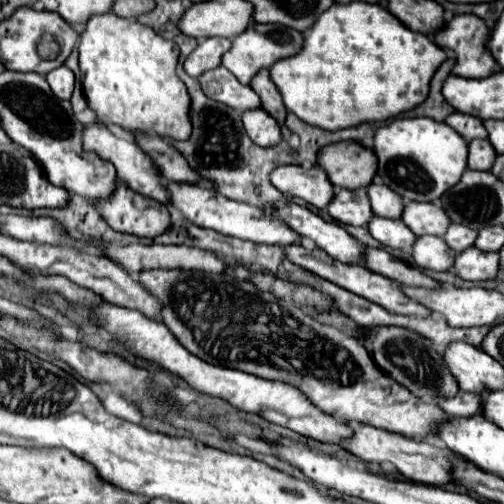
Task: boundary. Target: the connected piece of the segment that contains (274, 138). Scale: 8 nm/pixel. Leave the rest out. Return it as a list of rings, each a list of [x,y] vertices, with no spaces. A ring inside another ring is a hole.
[[[264,109],[246,111],[242,115],[242,121],[244,121],[244,127],[248,131],[248,137],[256,145],[260,145],[260,147],[274,147],[276,143],[282,141],[280,125]]]

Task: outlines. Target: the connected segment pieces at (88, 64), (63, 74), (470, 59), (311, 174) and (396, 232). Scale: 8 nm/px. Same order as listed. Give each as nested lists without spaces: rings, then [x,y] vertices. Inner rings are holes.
[[[106,13],[94,15],[86,23],[78,51],[84,97],[104,125],[118,125],[128,133],[152,133],[176,141],[190,139],[190,95],[176,75],[180,51],[174,41],[162,39],[146,25]]]
[[[66,65],[52,69],[46,75],[46,81],[52,87],[56,97],[60,97],[60,99],[70,99],[72,97],[72,91],[74,91],[74,73]]]
[[[456,15],[434,37],[438,45],[456,53],[454,73],[468,79],[488,77],[498,69],[486,47],[488,39],[490,27],[476,15]]]
[[[284,165],[272,171],[270,181],[284,195],[304,199],[318,209],[326,209],[334,197],[334,187],[322,167],[304,169],[300,165]]]
[[[374,217],[368,223],[368,231],[376,241],[392,249],[410,249],[416,241],[416,235],[402,221],[396,221],[396,219],[390,221],[390,219]]]

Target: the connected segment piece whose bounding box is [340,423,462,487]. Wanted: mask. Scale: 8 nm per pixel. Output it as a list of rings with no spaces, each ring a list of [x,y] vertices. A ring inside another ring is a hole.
[[[352,423],[352,427],[354,427],[354,437],[340,443],[340,447],[354,453],[358,459],[376,461],[376,463],[388,461],[408,481],[422,483],[422,485],[438,487],[438,485],[446,485],[446,483],[456,483],[454,475],[452,475],[452,461],[462,459],[462,457],[456,455],[454,451],[440,449],[440,447],[434,447],[434,445],[428,445],[428,443],[422,443],[422,441],[416,441],[416,439],[408,439],[404,435],[398,435],[398,433],[382,431],[382,429],[376,429],[376,427],[370,427],[370,425],[360,425],[360,423],[354,425]]]

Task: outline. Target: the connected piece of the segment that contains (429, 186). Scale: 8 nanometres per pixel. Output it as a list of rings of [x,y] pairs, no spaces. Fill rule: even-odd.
[[[400,117],[376,131],[374,153],[378,155],[378,175],[408,201],[440,199],[468,169],[468,143],[446,123],[430,117]]]

